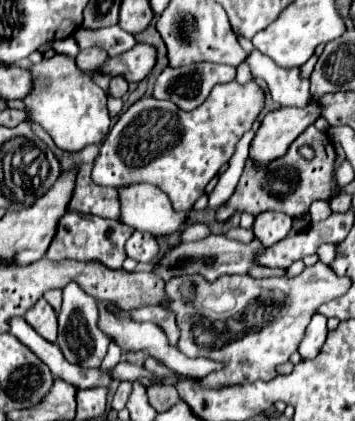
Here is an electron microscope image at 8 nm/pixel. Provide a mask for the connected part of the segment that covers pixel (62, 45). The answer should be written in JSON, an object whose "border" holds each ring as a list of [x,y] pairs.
{"border":[[[68,36],[68,38],[62,38],[62,40],[56,40],[56,42],[52,44],[52,48],[56,50],[56,53],[68,54],[68,56],[72,56],[72,58],[80,52],[78,42],[76,42],[74,36]]]}

